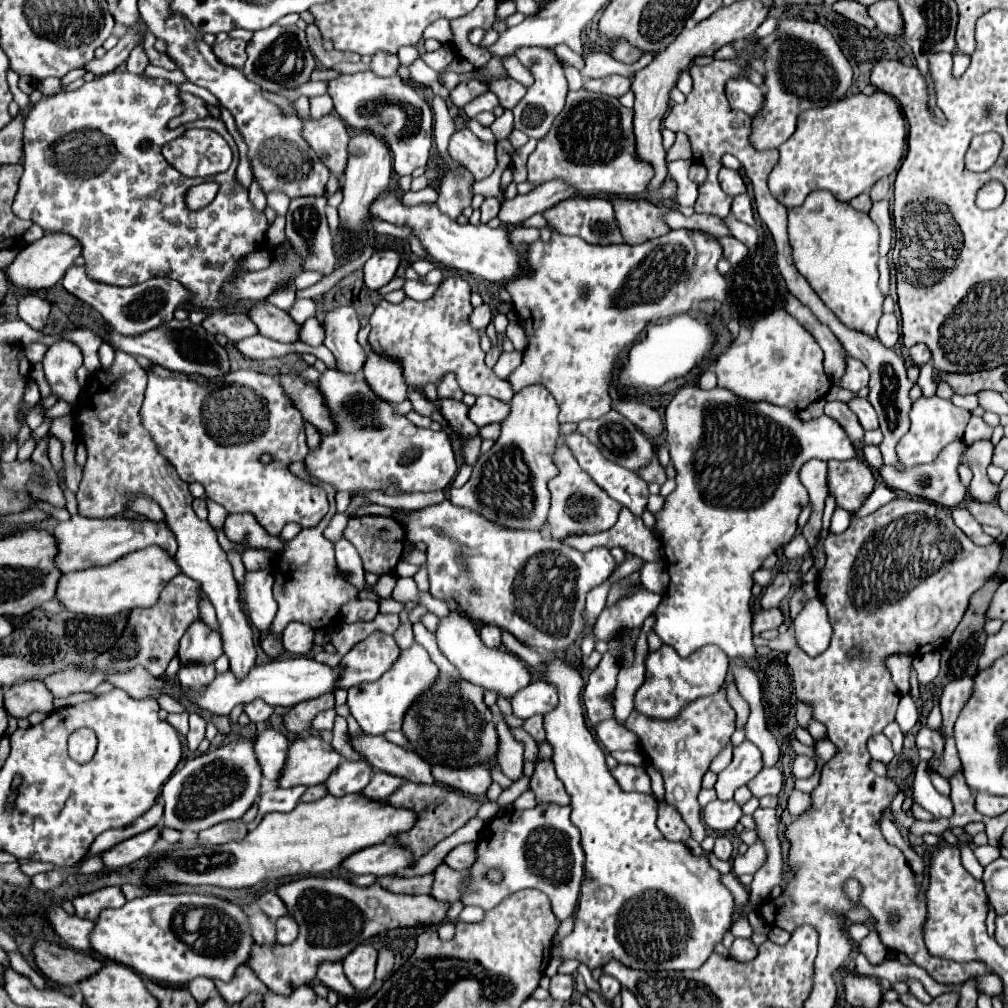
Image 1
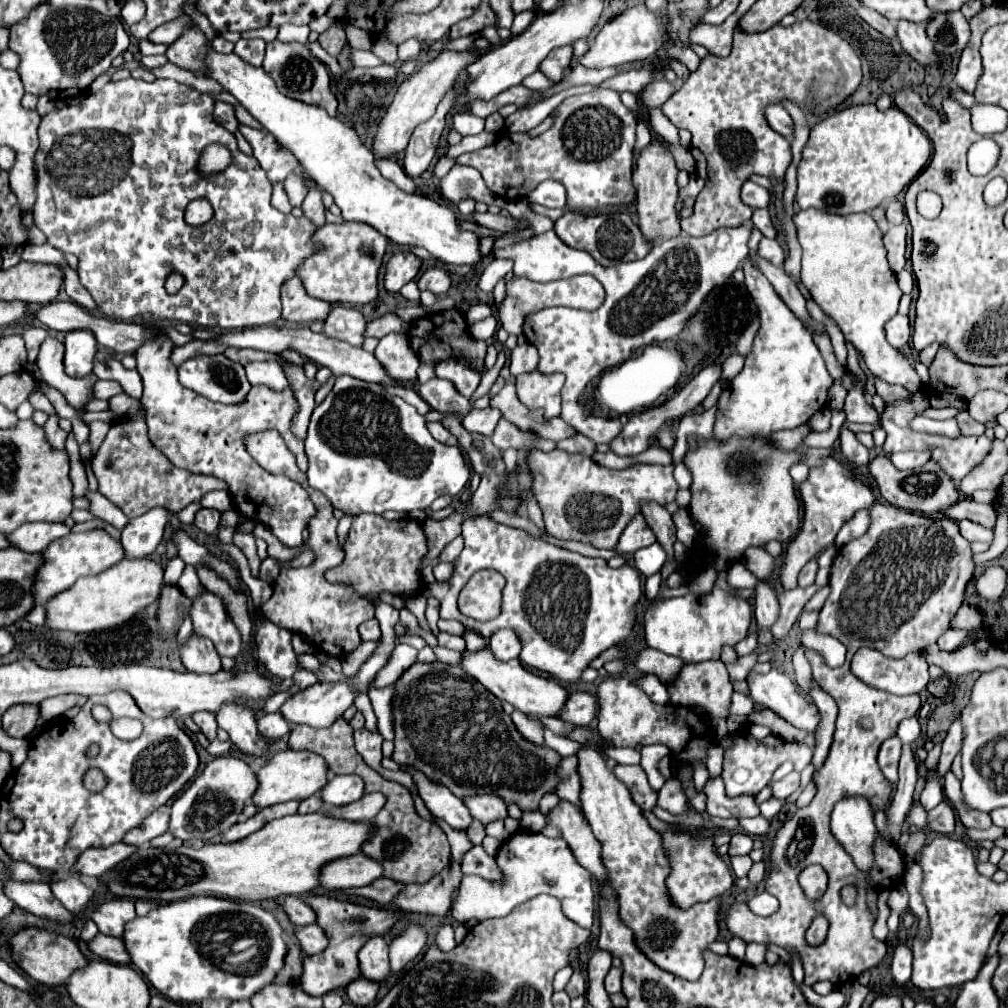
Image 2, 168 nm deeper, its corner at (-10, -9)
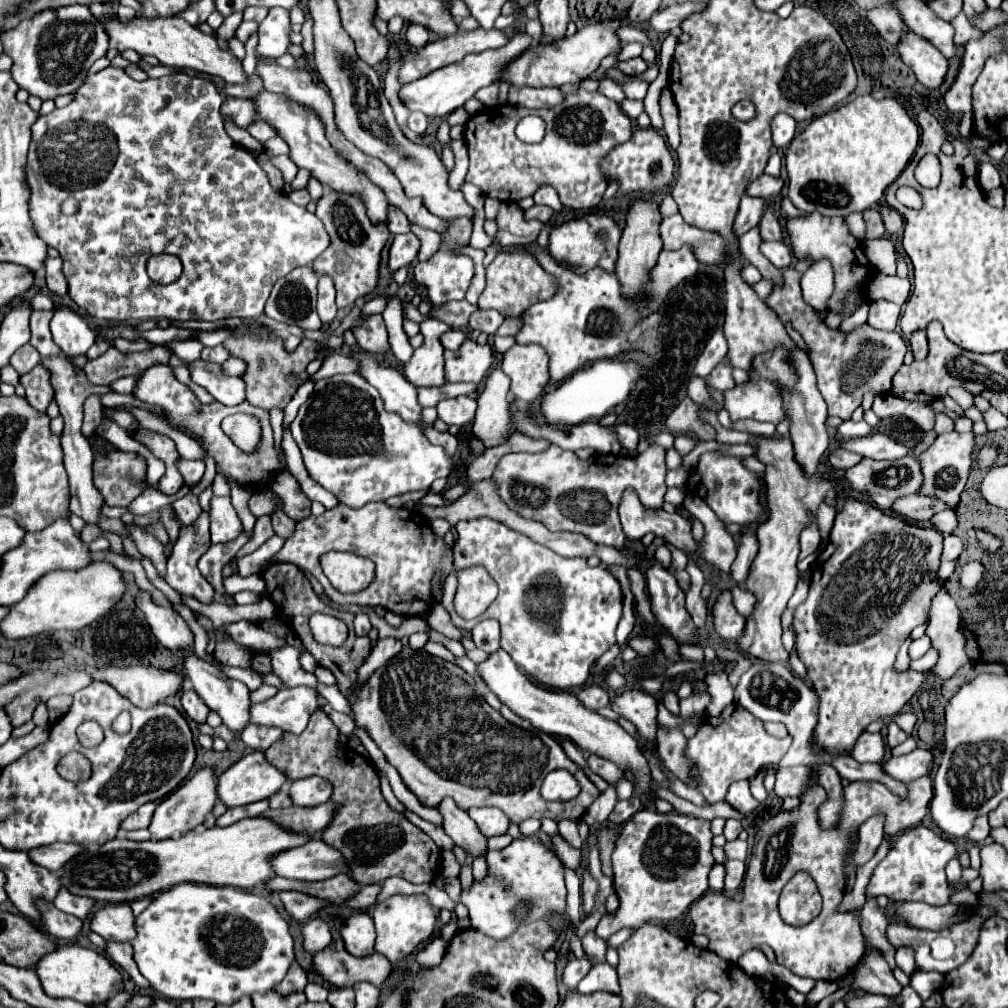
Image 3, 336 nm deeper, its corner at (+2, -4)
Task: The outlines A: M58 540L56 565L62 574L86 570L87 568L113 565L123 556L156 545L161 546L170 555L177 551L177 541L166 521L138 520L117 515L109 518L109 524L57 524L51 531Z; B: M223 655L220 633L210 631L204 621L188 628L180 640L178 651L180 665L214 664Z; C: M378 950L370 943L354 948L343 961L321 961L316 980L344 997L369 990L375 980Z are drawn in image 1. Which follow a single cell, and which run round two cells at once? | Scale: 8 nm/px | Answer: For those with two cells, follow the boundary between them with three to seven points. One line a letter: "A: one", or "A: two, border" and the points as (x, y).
A: one
B: one
C: two, border (342, 961), (341, 966), (345, 979), (355, 992)

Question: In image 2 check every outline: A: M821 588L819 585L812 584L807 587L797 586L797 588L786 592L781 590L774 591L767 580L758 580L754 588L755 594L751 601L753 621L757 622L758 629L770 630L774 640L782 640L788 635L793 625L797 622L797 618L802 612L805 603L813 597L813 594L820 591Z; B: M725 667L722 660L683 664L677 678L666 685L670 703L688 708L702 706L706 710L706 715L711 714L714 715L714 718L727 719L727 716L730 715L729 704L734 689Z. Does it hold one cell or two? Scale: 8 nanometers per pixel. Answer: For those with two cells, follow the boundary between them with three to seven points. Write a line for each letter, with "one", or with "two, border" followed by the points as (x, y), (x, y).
A: two, border (777, 591), (775, 596), (778, 604), (778, 613), (776, 619), (769, 626), (770, 629)
B: one

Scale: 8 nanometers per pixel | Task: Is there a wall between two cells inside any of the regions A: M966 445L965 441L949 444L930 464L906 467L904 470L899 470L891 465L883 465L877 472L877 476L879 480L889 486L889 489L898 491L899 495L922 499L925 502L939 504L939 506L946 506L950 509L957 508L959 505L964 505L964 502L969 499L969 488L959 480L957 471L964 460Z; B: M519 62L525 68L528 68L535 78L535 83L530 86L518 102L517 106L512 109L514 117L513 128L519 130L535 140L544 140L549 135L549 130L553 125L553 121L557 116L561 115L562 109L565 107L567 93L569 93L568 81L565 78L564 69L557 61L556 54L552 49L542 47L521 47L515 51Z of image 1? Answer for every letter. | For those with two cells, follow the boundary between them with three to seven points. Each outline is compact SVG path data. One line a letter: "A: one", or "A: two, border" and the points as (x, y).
A: one
B: one

